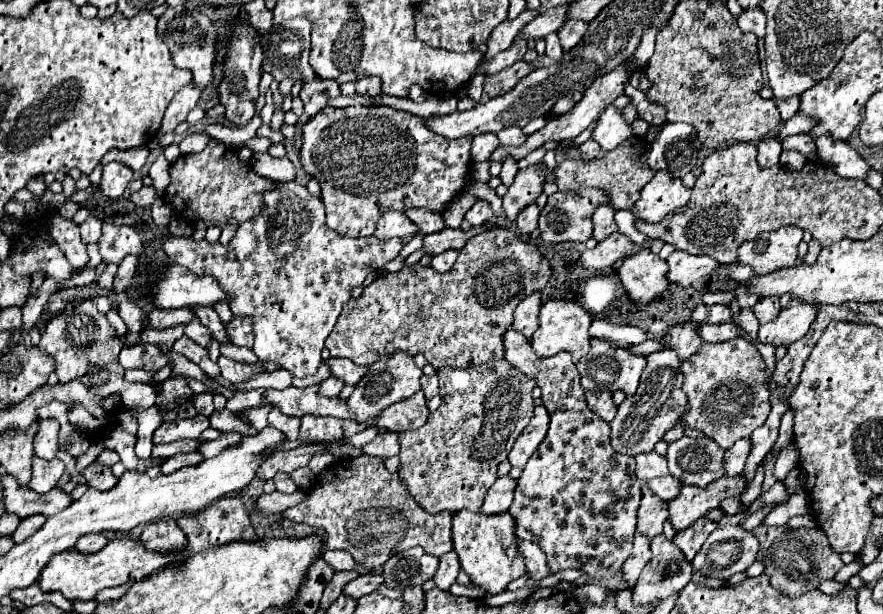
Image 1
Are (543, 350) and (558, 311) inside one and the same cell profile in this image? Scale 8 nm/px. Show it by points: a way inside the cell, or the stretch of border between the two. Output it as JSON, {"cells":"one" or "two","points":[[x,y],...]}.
{"cells":"one","points":[[551,329]]}

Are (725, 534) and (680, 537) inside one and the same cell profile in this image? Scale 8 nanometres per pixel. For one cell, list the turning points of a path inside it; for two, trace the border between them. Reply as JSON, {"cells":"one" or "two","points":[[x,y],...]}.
{"cells":"two","points":[[691,562],[710,536],[710,533],[713,533],[719,525]]}

